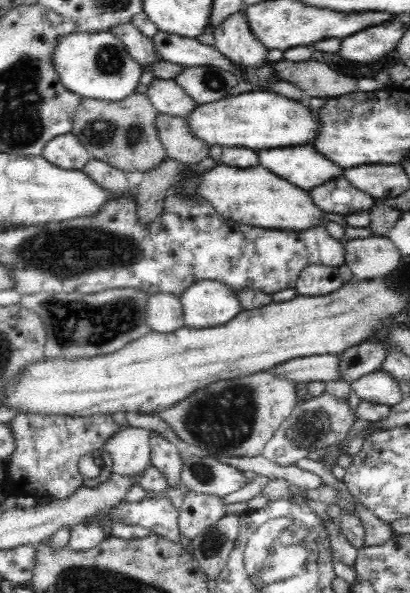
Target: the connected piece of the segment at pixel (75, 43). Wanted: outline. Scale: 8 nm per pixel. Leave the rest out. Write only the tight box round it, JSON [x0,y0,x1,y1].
[51,31,141,102]

